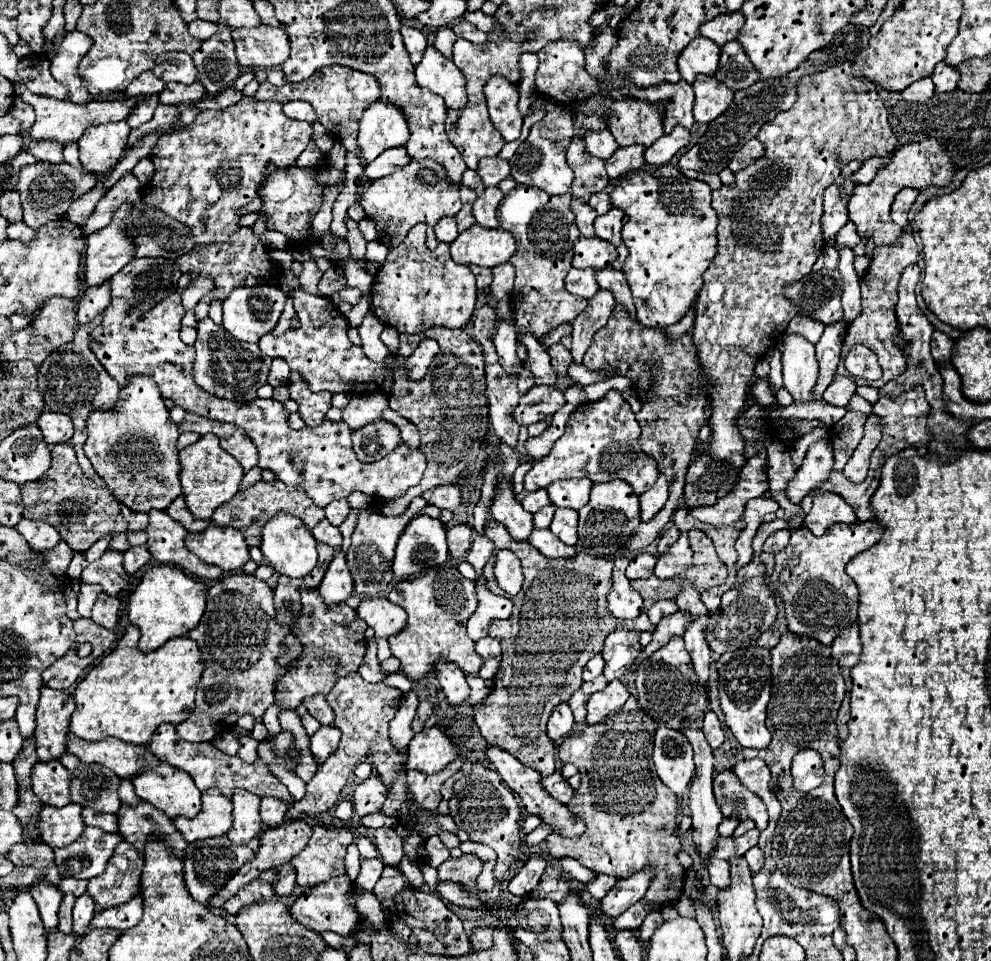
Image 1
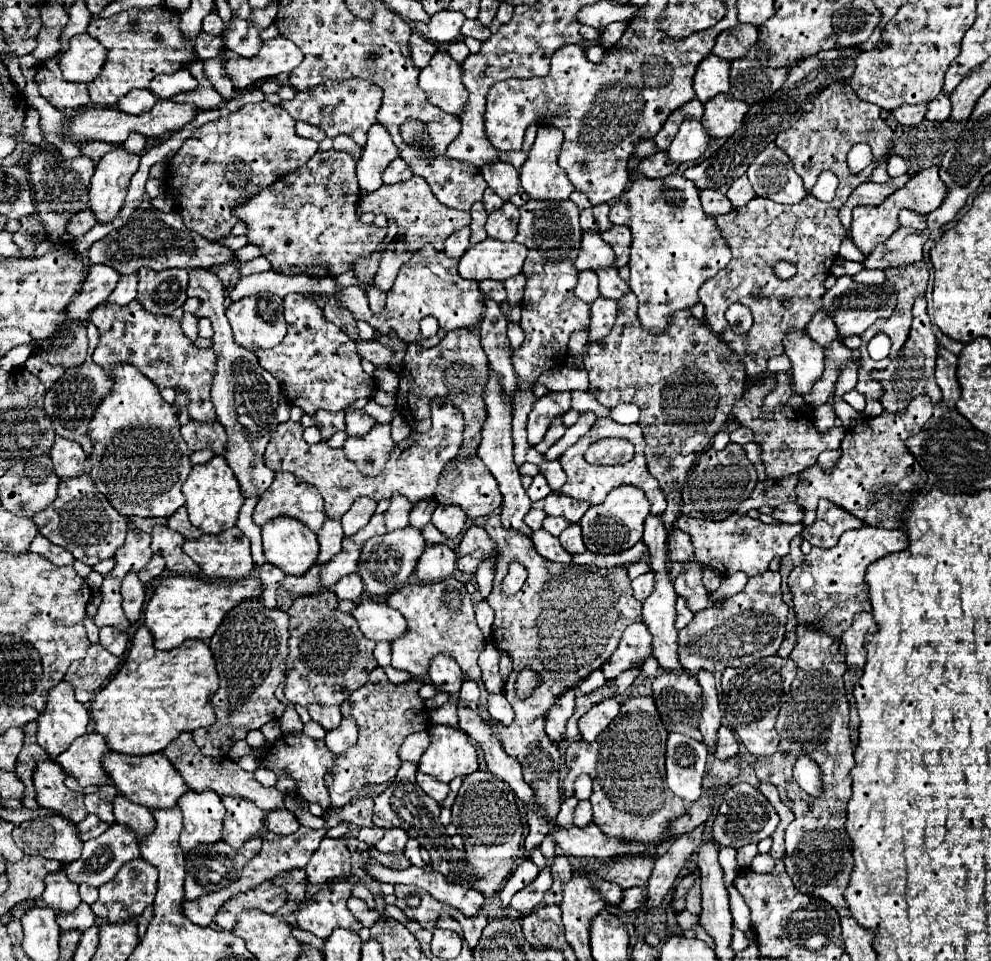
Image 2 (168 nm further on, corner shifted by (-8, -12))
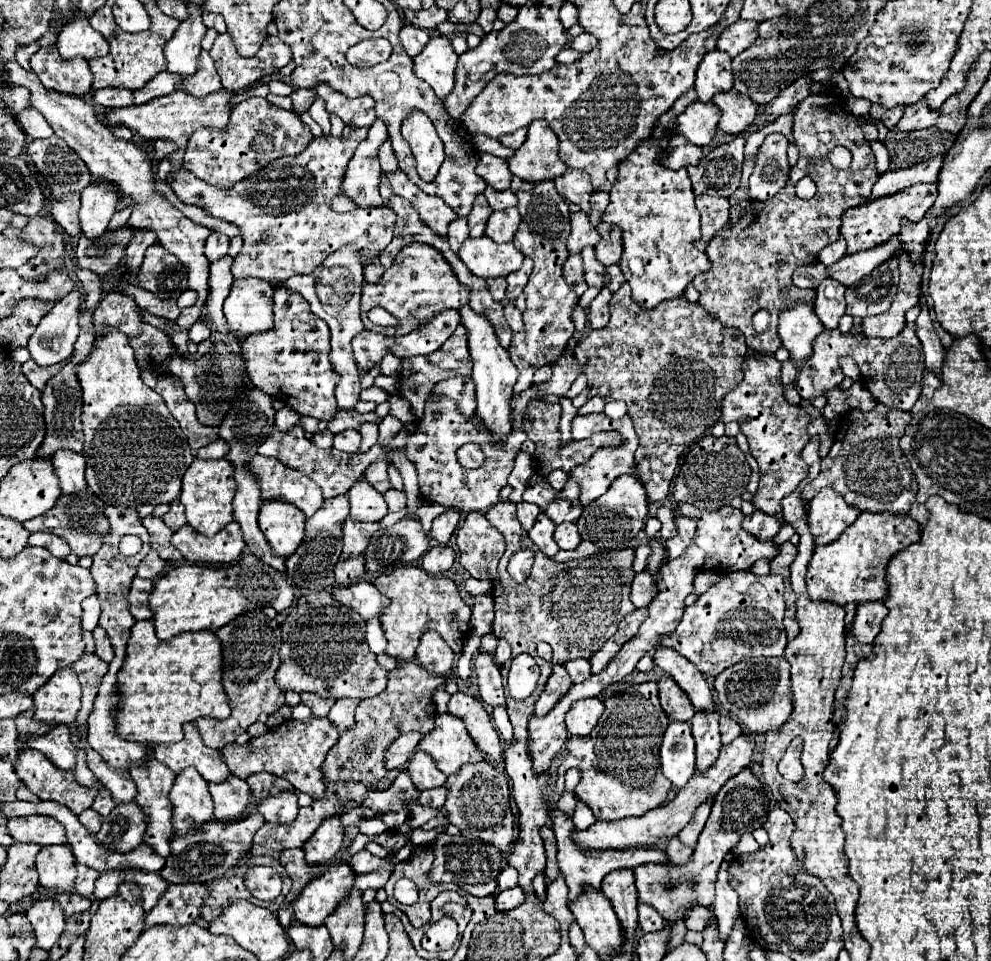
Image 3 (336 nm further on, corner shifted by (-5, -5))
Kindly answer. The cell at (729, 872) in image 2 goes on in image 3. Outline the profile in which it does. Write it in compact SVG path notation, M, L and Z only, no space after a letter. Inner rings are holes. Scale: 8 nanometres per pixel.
M723 861L721 863L721 869L719 869L719 877L717 877L717 899L713 903L713 913L717 917L717 923L719 923L719 933L721 937L727 941L731 929L733 929L733 921L741 917L739 913L739 907L737 907L737 893L733 891L733 887L729 885L729 875L727 875L727 869L729 869L729 863Z

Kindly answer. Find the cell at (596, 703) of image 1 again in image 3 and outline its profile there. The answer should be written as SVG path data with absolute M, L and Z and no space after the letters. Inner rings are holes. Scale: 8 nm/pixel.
M581 699L571 705L571 709L565 715L565 727L569 735L589 735L593 727L597 725L597 719L603 713L603 703L599 699Z

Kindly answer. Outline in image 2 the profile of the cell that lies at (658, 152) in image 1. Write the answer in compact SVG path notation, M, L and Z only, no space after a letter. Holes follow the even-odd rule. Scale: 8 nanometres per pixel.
M698 120L682 122L676 138L672 140L670 148L666 150L670 162L682 164L682 162L698 160L704 154L706 146L708 146L708 140L710 140L710 136Z

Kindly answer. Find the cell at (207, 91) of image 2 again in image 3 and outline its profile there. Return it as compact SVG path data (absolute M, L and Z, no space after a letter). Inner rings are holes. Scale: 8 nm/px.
M201 51L199 69L195 75L183 79L183 91L187 91L193 97L203 97L203 95L215 93L219 89L223 89L223 87L221 87L221 79L217 75L215 63L211 61L209 51Z

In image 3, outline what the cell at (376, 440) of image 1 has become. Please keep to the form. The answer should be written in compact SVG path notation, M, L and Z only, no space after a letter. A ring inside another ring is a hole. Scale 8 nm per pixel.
M353 429L337 433L335 441L333 441L335 449L347 451L347 453L357 453L359 445L361 445L361 435L359 435L359 431L353 431Z

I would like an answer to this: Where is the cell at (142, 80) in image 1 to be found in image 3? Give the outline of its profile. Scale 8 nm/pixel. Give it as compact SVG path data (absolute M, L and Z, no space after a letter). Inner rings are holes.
M99 89L93 91L93 101L95 105L117 109L117 107L127 107L133 103L133 91L131 89Z

